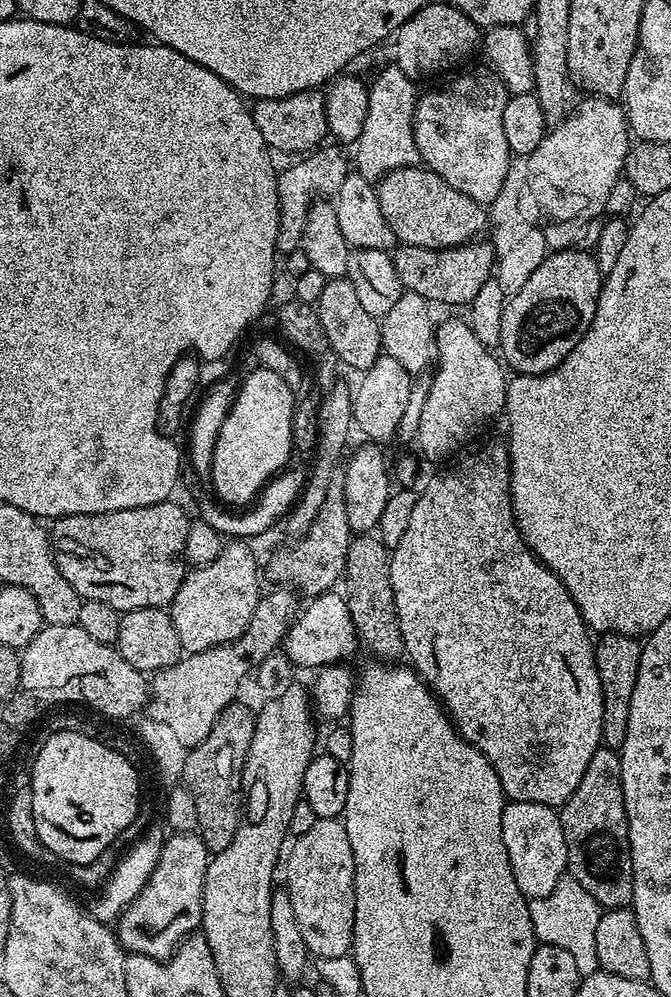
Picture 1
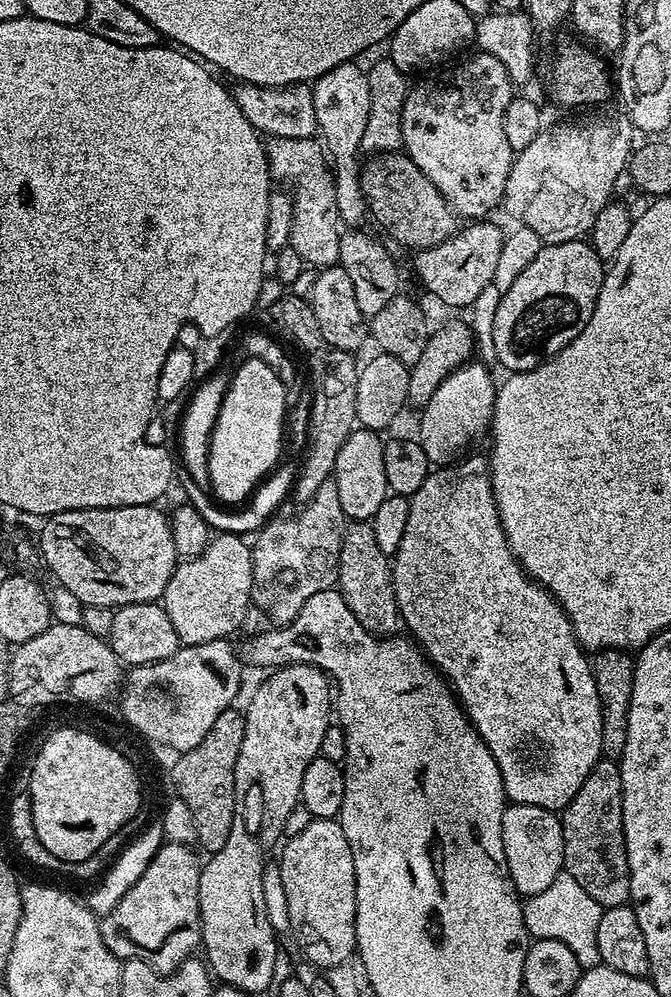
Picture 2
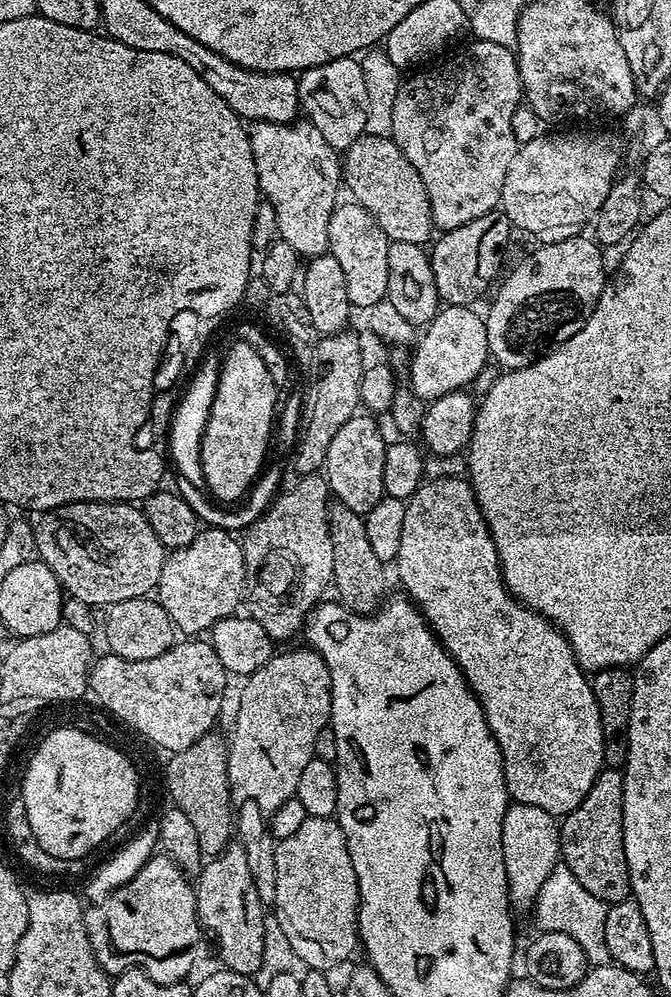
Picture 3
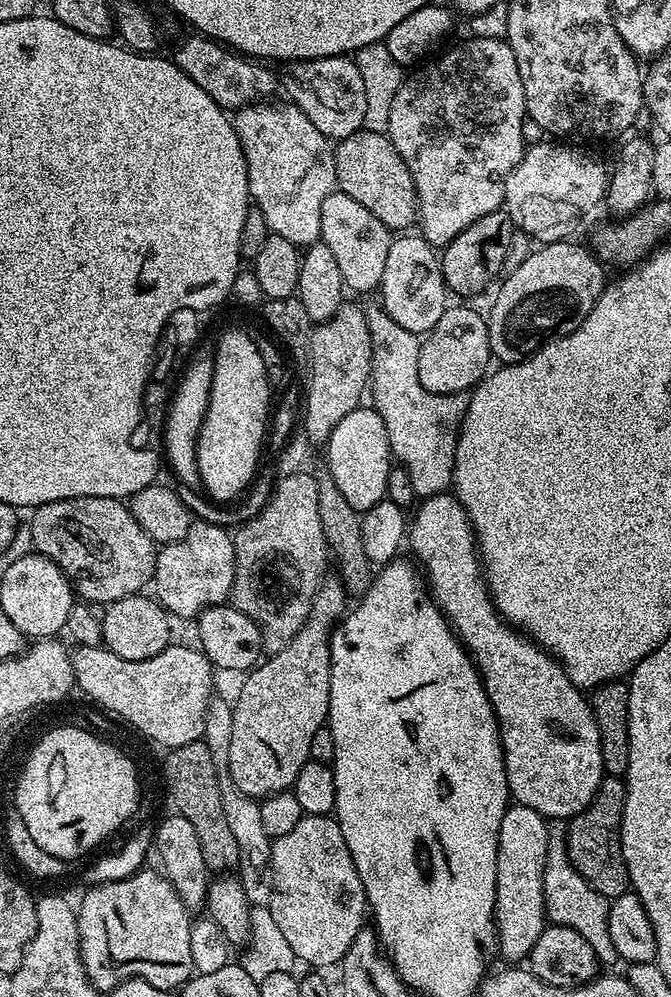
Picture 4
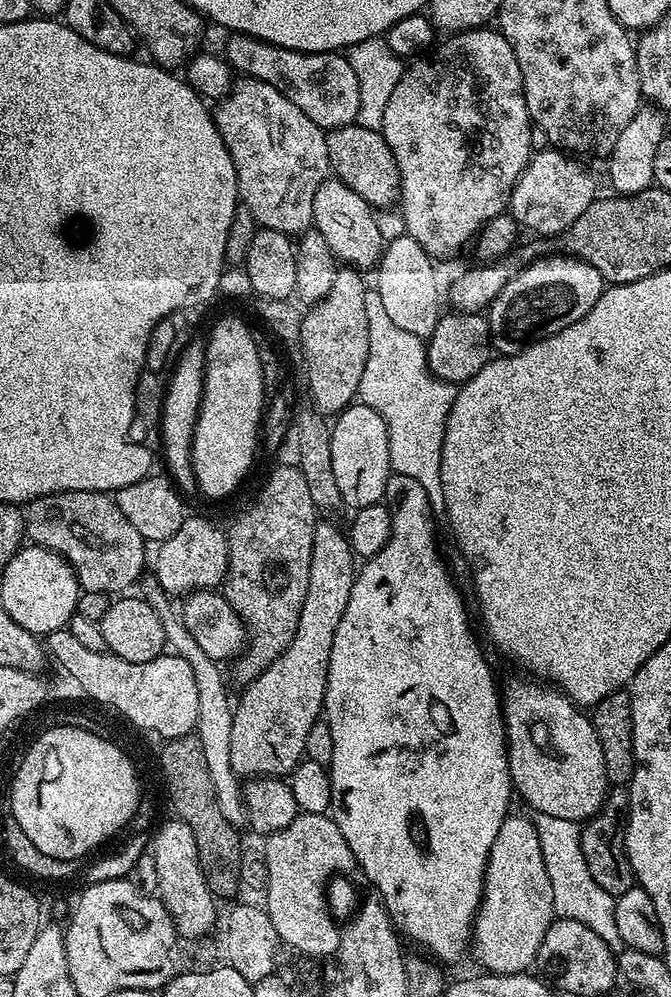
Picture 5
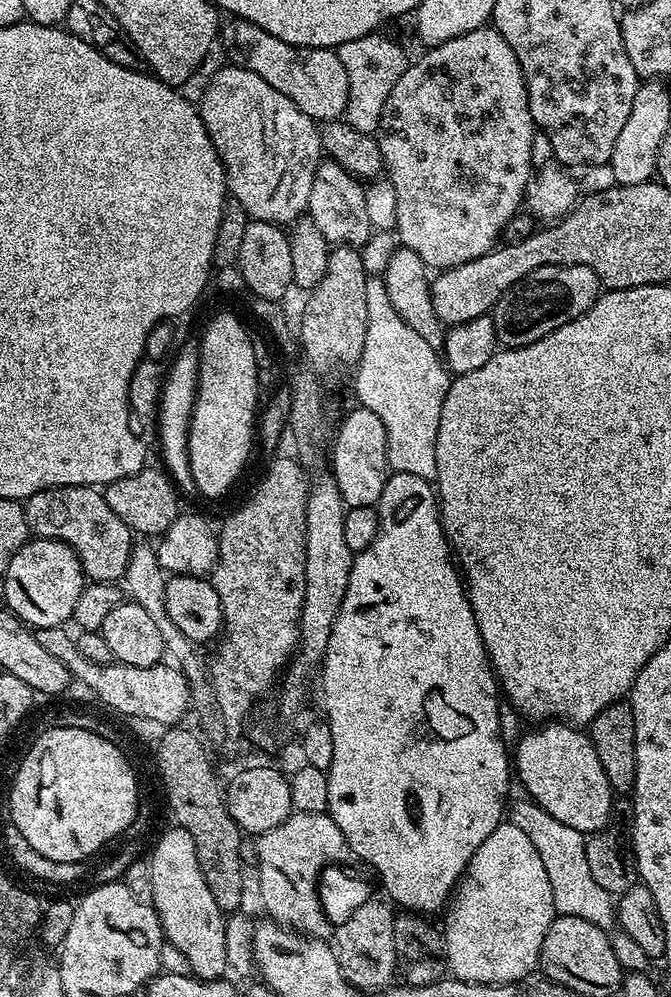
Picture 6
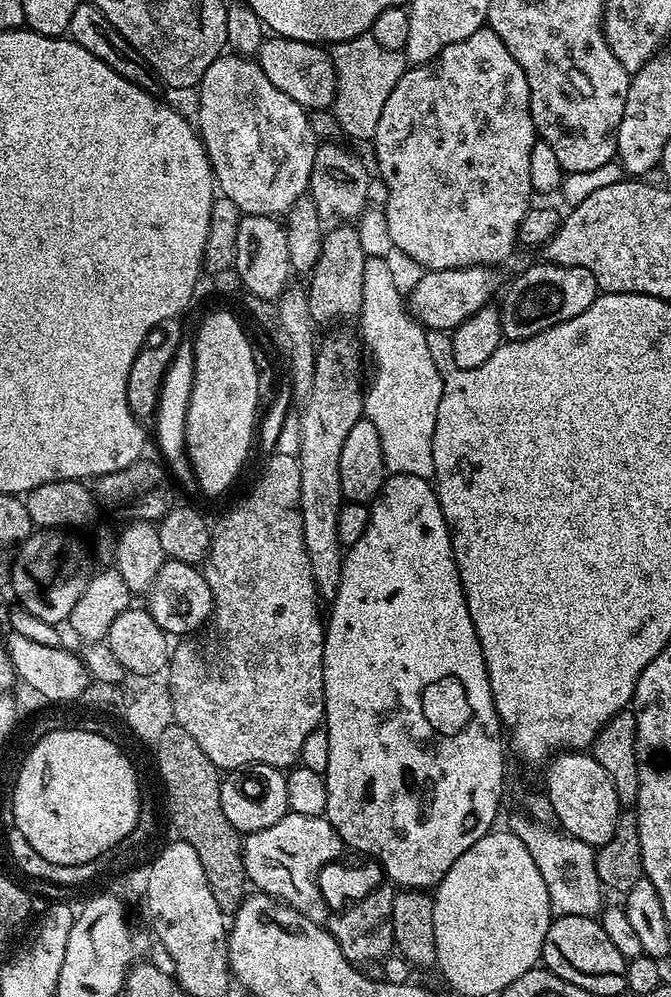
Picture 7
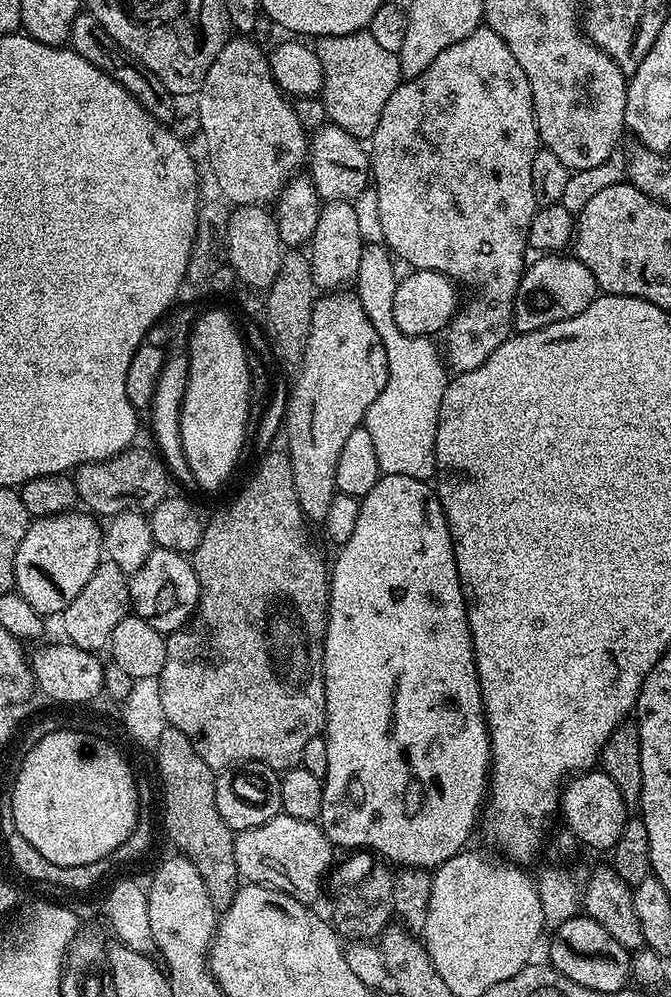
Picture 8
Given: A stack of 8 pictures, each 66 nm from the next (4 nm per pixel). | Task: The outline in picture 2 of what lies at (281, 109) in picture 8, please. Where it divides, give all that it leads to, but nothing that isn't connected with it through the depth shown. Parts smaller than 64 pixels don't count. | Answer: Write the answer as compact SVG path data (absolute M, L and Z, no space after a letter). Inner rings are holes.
M272 138L267 141L268 171L273 181L280 180L290 189L294 222L290 230L290 247L313 269L340 263L342 223L335 202L335 175L329 157L319 139Z

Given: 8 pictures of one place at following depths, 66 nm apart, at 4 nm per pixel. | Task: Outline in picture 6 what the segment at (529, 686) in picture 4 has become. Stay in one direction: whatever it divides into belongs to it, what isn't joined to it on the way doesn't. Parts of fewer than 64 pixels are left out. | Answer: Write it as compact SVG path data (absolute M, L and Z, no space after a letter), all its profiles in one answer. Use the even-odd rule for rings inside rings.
M544 722L533 732L528 732L520 740L516 752L514 748L514 772L520 775L520 784L527 795L550 818L558 818L558 822L571 826L573 830L585 834L602 832L609 827L611 816L614 816L614 793L606 778L606 770L602 770L602 762L598 762L598 750L594 750L592 737L587 731L567 722Z

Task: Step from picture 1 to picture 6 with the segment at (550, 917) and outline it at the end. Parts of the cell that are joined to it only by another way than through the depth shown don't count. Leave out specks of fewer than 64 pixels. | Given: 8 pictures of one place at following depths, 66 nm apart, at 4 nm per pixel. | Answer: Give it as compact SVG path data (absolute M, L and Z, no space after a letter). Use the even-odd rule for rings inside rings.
M531 798L523 799L513 799L506 816L510 823L518 826L518 830L526 833L530 842L534 842L534 850L538 850L538 855L542 857L542 866L546 866L550 890L554 893L557 916L586 918L586 922L594 922L594 926L611 929L617 923L616 904L614 897L602 890L602 886L594 882L594 874L590 874L590 865L586 862L584 849L585 833L558 822L558 818L550 818L550 814L546 814L546 810L542 810L542 806L538 806Z

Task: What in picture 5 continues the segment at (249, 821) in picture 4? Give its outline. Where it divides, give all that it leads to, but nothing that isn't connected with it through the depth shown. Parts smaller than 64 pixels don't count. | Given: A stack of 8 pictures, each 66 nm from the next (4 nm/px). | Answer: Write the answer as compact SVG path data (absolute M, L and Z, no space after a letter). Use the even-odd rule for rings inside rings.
M145 575L138 584L141 599L145 600L151 609L158 614L161 619L164 636L164 653L168 656L186 659L194 673L194 682L198 689L198 722L196 723L195 735L202 752L205 755L206 766L209 767L210 780L214 785L215 797L218 800L218 808L225 815L226 820L237 828L247 825L245 814L243 789L239 776L230 765L230 735L233 729L233 703L226 692L224 680L219 670L221 668L217 661L209 658L198 647L198 642L194 641L190 632L186 630L179 620L179 615L172 608L171 599L164 592L157 582L155 575ZM148 576L148 577L147 577ZM140 588L140 589L139 589Z

